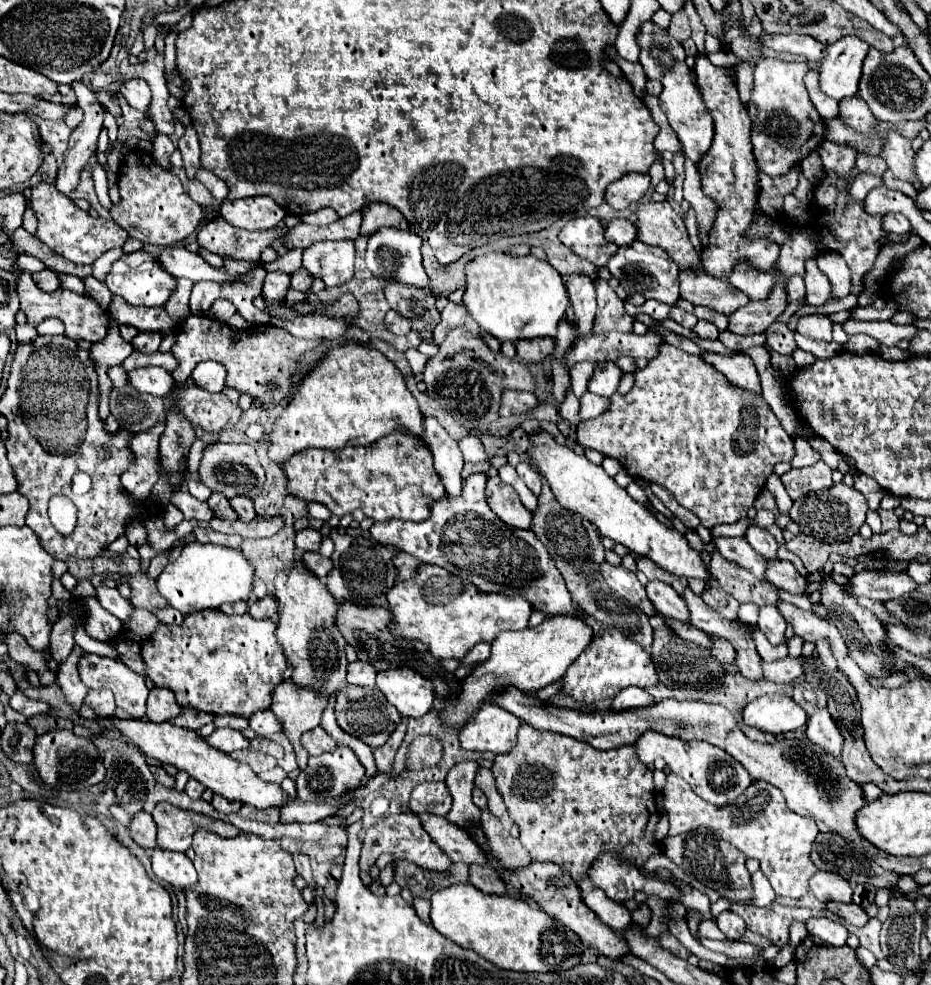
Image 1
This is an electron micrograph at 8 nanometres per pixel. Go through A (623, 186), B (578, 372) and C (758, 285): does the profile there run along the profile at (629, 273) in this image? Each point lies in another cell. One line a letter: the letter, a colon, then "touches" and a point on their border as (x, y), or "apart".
A: apart
B: apart
C: apart

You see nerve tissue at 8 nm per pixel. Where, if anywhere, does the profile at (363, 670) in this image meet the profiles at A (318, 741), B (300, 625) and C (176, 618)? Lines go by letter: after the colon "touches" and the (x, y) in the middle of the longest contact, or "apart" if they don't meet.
A: apart
B: touches (346, 673)
C: apart

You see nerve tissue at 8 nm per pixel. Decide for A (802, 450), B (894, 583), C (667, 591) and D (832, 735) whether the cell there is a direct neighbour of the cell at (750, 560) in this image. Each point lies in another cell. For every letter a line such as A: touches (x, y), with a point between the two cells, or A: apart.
A: apart
B: apart
C: apart
D: apart

